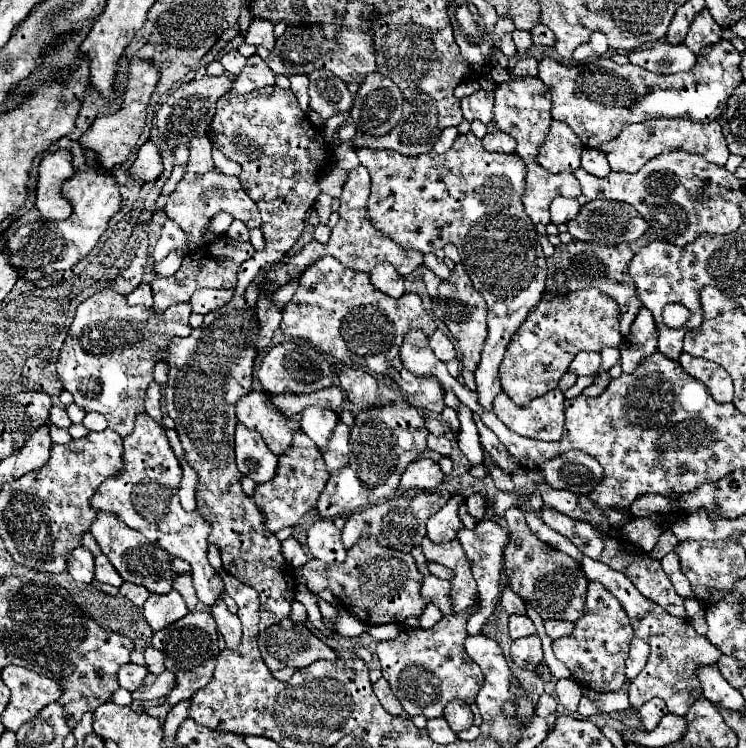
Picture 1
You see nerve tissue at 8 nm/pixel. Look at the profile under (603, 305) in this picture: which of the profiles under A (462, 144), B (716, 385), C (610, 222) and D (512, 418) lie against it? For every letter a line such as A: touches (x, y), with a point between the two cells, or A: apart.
A: touches (510, 341)
B: apart
C: apart
D: touches (530, 401)

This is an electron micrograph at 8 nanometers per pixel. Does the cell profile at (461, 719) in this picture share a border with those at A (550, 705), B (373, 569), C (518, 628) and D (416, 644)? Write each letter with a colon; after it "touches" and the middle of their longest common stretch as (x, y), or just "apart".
A: apart
B: apart
C: apart
D: touches (453, 700)

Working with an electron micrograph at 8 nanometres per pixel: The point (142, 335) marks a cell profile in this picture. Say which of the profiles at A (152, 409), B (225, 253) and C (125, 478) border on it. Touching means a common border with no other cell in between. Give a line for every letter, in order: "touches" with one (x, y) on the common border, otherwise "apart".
A: touches (144, 396)
B: touches (168, 307)
C: touches (134, 423)

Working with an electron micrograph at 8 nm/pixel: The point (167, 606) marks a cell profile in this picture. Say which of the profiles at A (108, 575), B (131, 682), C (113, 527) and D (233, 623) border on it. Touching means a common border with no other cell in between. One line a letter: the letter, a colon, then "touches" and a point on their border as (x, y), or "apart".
A: apart
B: apart
C: touches (161, 593)
D: apart

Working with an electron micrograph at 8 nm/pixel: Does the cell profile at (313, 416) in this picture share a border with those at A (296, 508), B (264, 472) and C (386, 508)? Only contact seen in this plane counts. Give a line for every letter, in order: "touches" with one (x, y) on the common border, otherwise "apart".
A: touches (311, 440)
B: apart
C: apart

